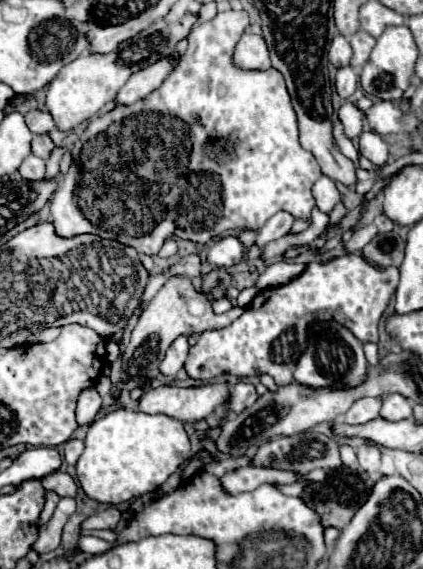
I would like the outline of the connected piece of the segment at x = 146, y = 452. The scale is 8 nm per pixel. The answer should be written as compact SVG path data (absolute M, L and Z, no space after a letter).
M124 409L96 419L84 443L84 453L76 463L80 487L90 499L106 505L118 505L156 491L190 457L190 441L180 421L168 415L146 415Z

